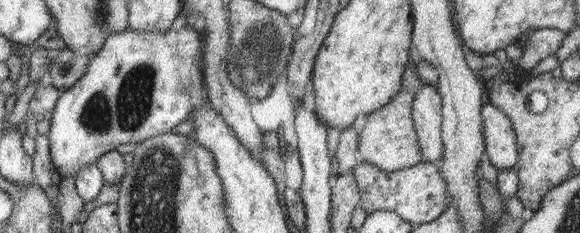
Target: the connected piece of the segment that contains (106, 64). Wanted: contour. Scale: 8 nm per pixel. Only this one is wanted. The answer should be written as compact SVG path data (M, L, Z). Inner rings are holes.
M178 23L176 26L172 26L171 29L161 33L160 31L133 31L128 28L125 31L111 34L108 39L105 40L104 47L101 51L95 53L89 61L87 72L83 73L83 77L67 90L64 90L61 96L56 101L54 110L51 115L51 126L49 135L49 153L51 155L51 161L56 167L59 175L62 178L70 177L78 173L80 169L84 169L88 165L94 165L103 155L108 151L113 151L118 145L125 143L139 143L145 141L156 135L167 133L174 130L179 123L187 121L189 114L199 106L202 106L207 102L206 89L204 88L204 75L203 75L203 59L201 51L201 36L190 26L184 23Z

